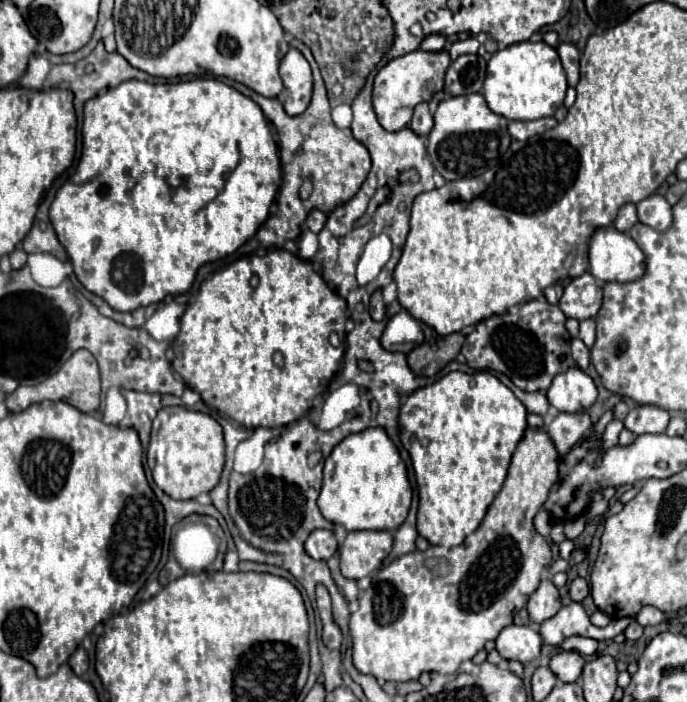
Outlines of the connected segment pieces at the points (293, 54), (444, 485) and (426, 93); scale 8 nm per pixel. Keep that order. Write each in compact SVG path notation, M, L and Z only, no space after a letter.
M290 47L280 61L280 77L284 81L286 97L284 109L288 115L300 115L312 97L312 71L304 55Z
M452 371L436 383L414 391L402 401L400 425L400 439L412 457L420 495L416 521L418 533L428 539L430 545L456 547L466 539L466 535L478 529L488 505L500 491L512 459L512 449L516 449L518 441L524 435L524 429L528 427L526 407L502 381L498 381L488 371L478 371L472 375Z
M446 49L442 51L412 51L406 53L402 57L396 57L392 61L388 61L374 77L374 93L372 93L372 101L374 101L374 111L376 117L380 121L380 125L386 131L400 131L404 129L410 119L412 119L412 111L418 103L422 101L430 101L434 91L440 91L444 87L444 75L450 67L450 55Z

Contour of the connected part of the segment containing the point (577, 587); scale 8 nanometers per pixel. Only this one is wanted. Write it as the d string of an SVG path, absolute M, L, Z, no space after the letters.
M574 577L572 583L570 583L570 597L572 597L572 601L582 601L588 593L590 593L588 583L582 577Z

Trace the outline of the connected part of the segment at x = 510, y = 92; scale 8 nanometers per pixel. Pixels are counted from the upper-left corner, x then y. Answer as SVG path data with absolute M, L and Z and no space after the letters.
M522 41L492 55L482 95L488 107L506 119L540 119L554 115L564 101L566 87L566 73L556 49L544 41Z

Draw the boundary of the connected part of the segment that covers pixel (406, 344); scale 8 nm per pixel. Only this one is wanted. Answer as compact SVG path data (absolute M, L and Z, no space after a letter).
M400 311L388 319L388 325L382 335L382 347L386 351L408 353L424 341L420 321L414 319L408 311Z

